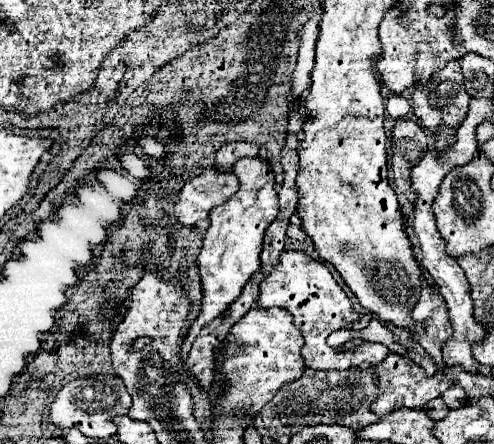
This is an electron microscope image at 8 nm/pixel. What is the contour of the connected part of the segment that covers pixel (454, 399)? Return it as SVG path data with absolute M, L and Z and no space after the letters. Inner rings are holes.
M453 384L449 390L445 390L441 398L445 400L445 404L447 404L449 408L461 408L463 404L467 404L467 402L469 402L467 392L465 392L459 384Z

